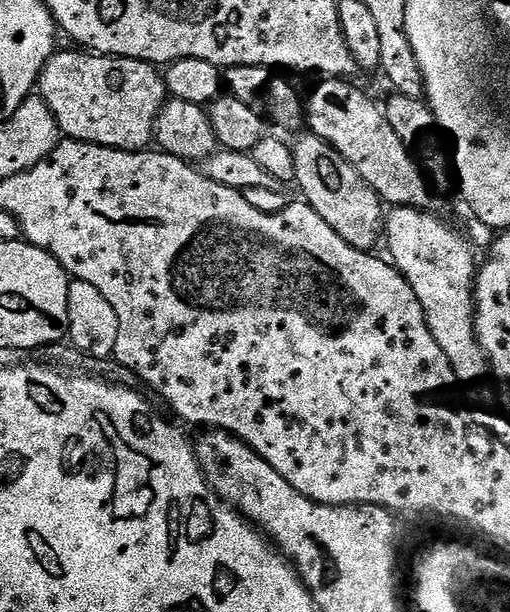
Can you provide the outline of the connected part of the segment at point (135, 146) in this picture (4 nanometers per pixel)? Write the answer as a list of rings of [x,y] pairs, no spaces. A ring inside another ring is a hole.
[[[57,50],[46,62],[38,95],[54,114],[67,139],[127,152],[145,151],[156,135],[156,119],[168,96],[161,69],[144,60],[102,56],[88,50]]]

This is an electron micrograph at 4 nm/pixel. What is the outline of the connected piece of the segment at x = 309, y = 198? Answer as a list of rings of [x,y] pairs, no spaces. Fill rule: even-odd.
[[[311,134],[304,135],[295,141],[292,149],[296,167],[295,187],[300,188],[304,195],[301,196],[303,203],[310,205],[318,218],[324,219],[334,229],[334,234],[342,238],[342,242],[350,242],[350,246],[363,252],[372,252],[375,244],[382,240],[386,219],[384,201],[364,181],[362,174],[358,174],[358,170],[354,170],[354,166],[350,166],[334,146],[330,146],[330,142]]]

